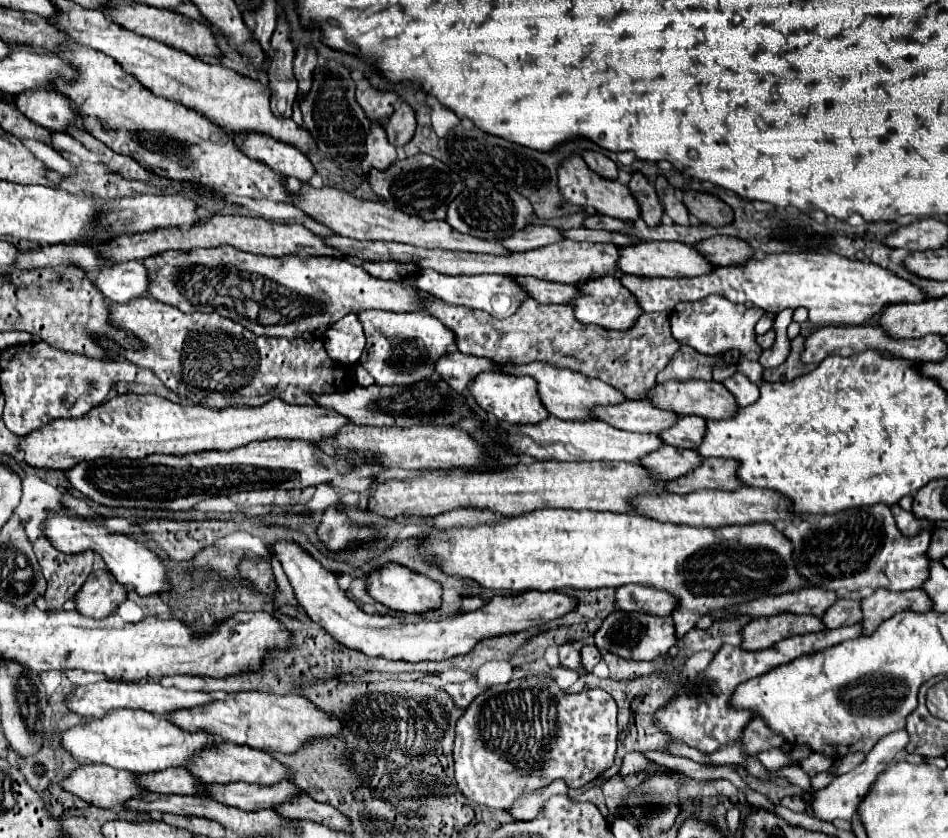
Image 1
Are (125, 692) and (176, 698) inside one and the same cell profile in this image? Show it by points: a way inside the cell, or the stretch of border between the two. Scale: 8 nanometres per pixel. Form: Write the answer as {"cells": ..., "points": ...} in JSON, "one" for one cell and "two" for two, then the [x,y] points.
{"cells":"one","points":[[147,697],[173,700]]}

